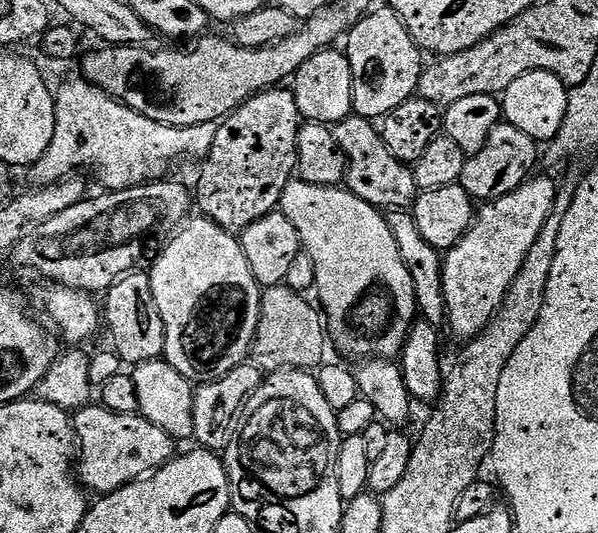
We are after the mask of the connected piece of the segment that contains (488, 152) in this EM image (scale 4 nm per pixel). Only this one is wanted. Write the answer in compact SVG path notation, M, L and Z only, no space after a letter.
M502 122L491 130L483 150L468 157L459 181L461 188L477 202L498 200L520 188L526 180L534 175L533 167L537 164L538 141L532 140L523 130L514 124Z

